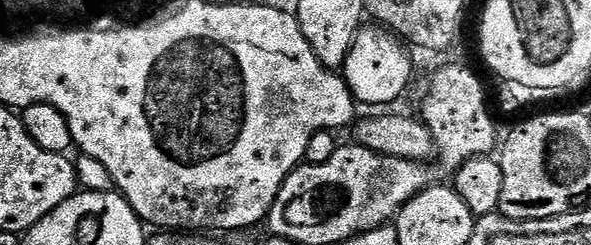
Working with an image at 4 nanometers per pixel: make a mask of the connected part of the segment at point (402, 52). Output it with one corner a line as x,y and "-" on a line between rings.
364,25
355,35
353,48
341,67
341,73
347,79
347,86
355,95
356,103
375,106
371,108
387,108
390,102
397,101
411,86
411,73
415,66
411,63
410,52
392,31
382,25

